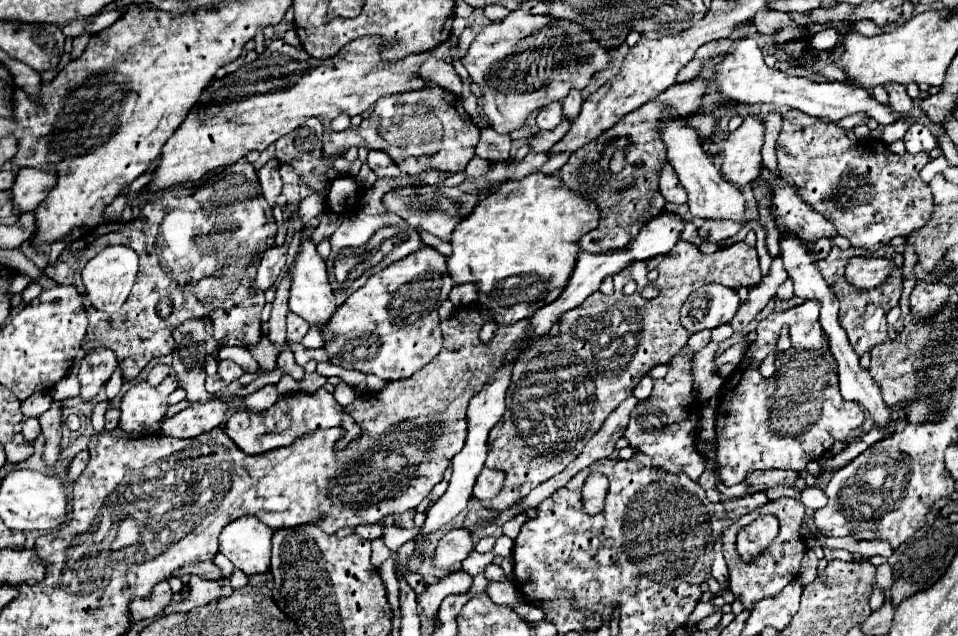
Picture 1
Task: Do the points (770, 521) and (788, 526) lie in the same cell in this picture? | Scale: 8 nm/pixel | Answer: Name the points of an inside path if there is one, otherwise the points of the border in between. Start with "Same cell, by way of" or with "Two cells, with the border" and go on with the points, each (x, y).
Two cells, with the border (766, 549), (779, 535), (779, 521), (776, 516), (772, 514), (759, 516), (752, 524), (744, 528)

